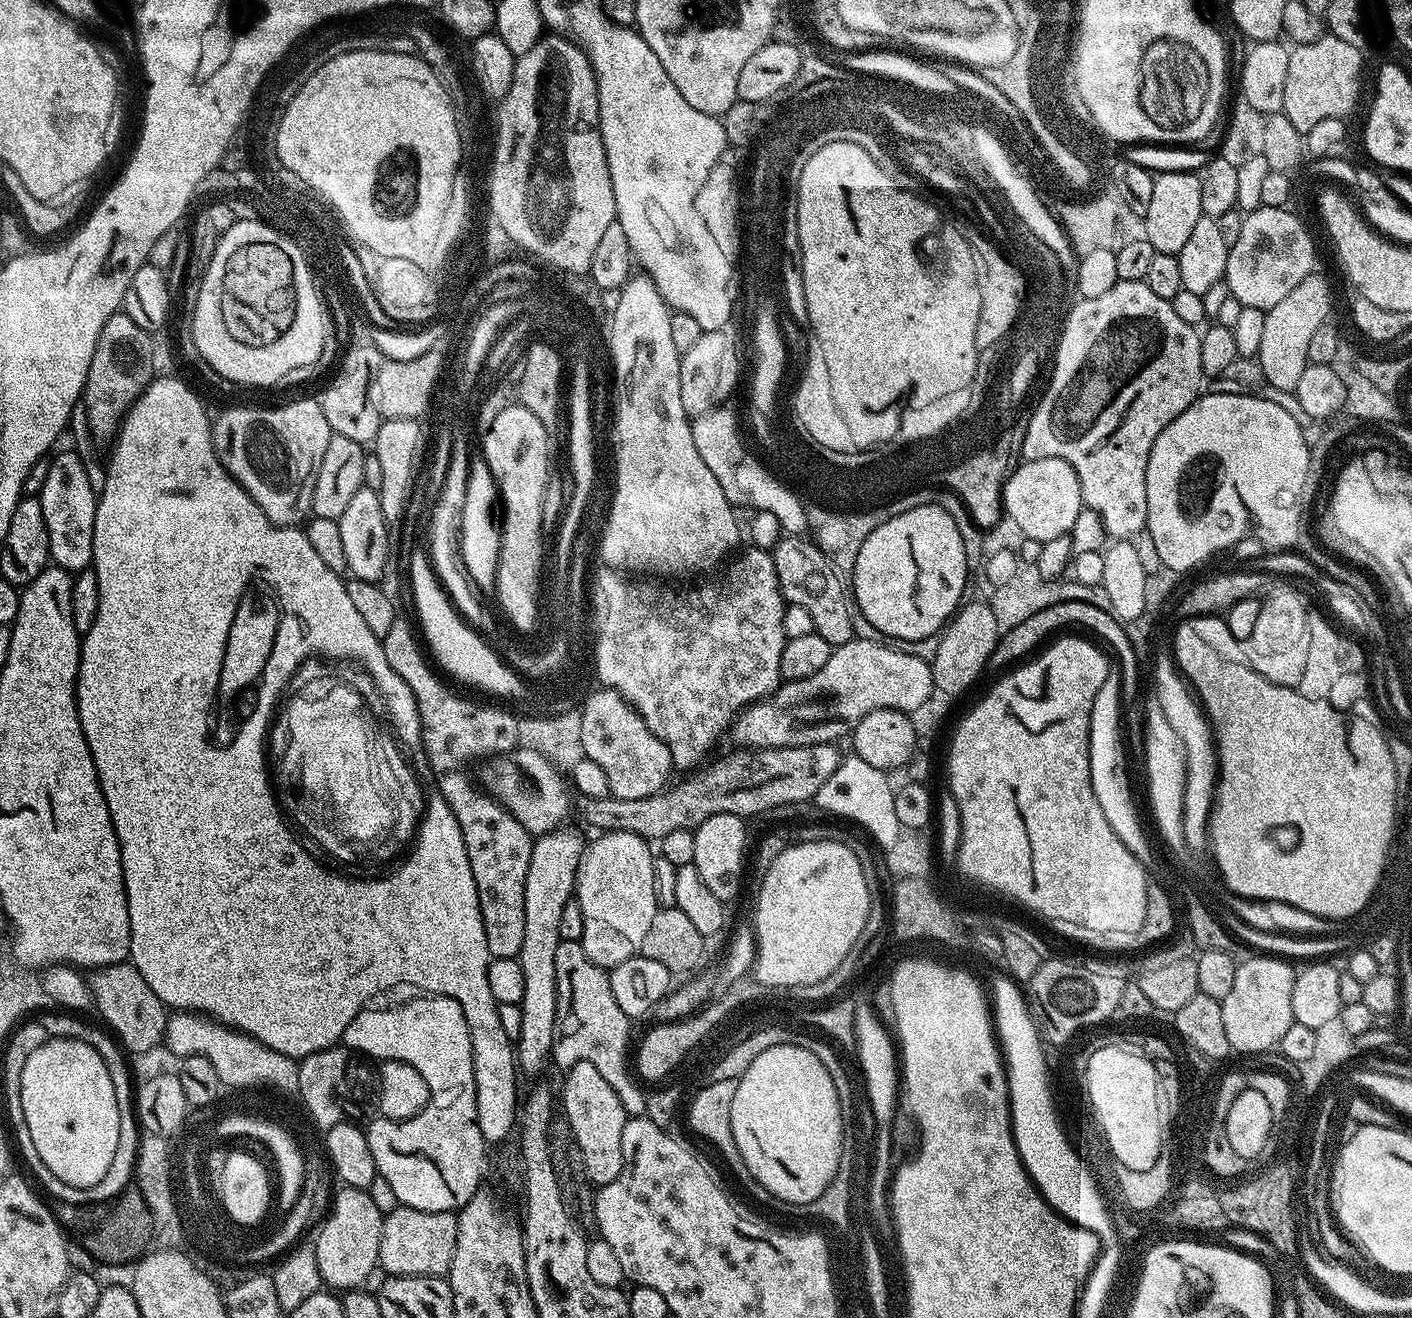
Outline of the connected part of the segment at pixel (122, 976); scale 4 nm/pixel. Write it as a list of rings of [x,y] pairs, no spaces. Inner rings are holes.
[[[131,962],[97,968],[87,977],[87,981],[92,989],[95,1011],[100,1011],[101,1018],[105,1020],[103,1023],[129,1053],[148,1052],[159,1040],[161,1043],[165,1039],[169,1009],[160,1001],[158,994],[146,986],[146,978],[142,978]]]

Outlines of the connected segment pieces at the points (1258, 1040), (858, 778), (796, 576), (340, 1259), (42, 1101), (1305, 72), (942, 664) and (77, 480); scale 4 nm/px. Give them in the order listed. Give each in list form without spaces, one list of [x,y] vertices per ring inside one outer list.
[[[1252,954],[1249,960],[1237,963],[1234,986],[1222,1001],[1222,1022],[1233,1053],[1267,1053],[1290,1030],[1294,1023],[1290,994],[1294,994],[1296,972],[1288,964],[1291,963],[1287,959],[1272,954]]]
[[[855,754],[845,755],[834,774],[818,790],[814,804],[832,816],[841,816],[844,820],[861,824],[873,836],[877,845],[892,844],[896,838],[896,816],[892,816],[892,799],[896,794],[888,793],[888,784],[884,784],[887,776],[889,773],[870,766],[870,762],[862,762],[862,758]]]
[[[791,534],[781,535],[770,549],[774,570],[778,574],[778,586],[785,601],[794,606],[803,606],[814,621],[814,632],[833,646],[850,642],[856,636],[854,630],[854,604],[850,599],[849,589],[842,581],[841,573],[830,566],[826,554],[811,539]]]
[[[347,1186],[335,1189],[330,1211],[323,1217],[324,1225],[314,1239],[320,1278],[329,1289],[356,1290],[366,1282],[369,1271],[380,1262],[378,1246],[382,1242],[384,1218],[385,1213],[374,1206],[374,1198],[367,1190]]]
[[[49,1038],[45,1044],[38,1046],[38,1050],[26,1058],[26,1066],[22,1066],[20,1101],[24,1121],[30,1129],[30,1138],[38,1149],[38,1155],[45,1156],[65,1179],[73,1180],[75,1184],[85,1184],[102,1174],[103,1168],[112,1160],[116,1099],[110,1070],[106,1070],[106,1062],[102,1062],[94,1046],[81,1040],[55,1038]]]
[[[1326,34],[1318,42],[1297,44],[1290,51],[1290,70],[1286,74],[1284,116],[1298,131],[1307,134],[1322,118],[1344,118],[1360,96],[1360,71],[1364,68],[1361,49]]]
[[[991,603],[967,604],[963,605],[964,609],[961,607],[953,615],[950,623],[943,629],[939,637],[940,645],[937,646],[936,653],[930,656],[933,689],[953,698],[959,698],[983,672],[986,672],[990,654],[1002,635],[992,613]]]
[[[58,452],[48,460],[46,482],[38,499],[42,506],[42,518],[46,518],[51,563],[75,574],[92,567],[94,514],[98,492],[95,487],[92,489],[92,480],[88,477],[88,468],[84,465],[83,458],[76,452]]]

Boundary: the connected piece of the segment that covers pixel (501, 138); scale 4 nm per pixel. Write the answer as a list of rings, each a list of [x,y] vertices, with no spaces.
[[[544,34],[540,40],[526,54],[516,57],[514,66],[514,78],[510,82],[510,88],[498,101],[496,112],[496,149],[492,152],[492,168],[489,176],[493,179],[492,200],[500,220],[503,220],[504,228],[524,244],[525,252],[529,257],[537,256],[541,265],[549,264],[564,274],[584,274],[592,267],[592,251],[598,247],[602,234],[612,224],[616,223],[616,203],[614,202],[614,186],[610,182],[610,166],[606,162],[606,150],[602,146],[602,134],[600,133],[600,115],[598,114],[598,86],[596,75],[592,69],[592,63],[584,49],[573,44],[571,40],[559,34]]]

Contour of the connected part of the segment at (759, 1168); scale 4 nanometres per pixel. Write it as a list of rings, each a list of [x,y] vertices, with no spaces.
[[[779,1044],[778,1046],[770,1046],[770,1050],[762,1050],[762,1054],[758,1054],[758,1058],[754,1058],[754,1062],[750,1062],[750,1066],[736,1081],[734,1103],[730,1105],[730,1126],[734,1130],[734,1142],[738,1142],[738,1150],[750,1170],[750,1174],[754,1174],[754,1178],[762,1186],[766,1186],[769,1194],[775,1196],[779,1201],[785,1200],[792,1204],[814,1202],[816,1192],[820,1192],[820,1188],[824,1188],[824,1184],[828,1184],[828,1180],[832,1177],[832,1168],[836,1168],[836,1148],[840,1148],[840,1118],[842,1114],[836,1116],[838,1092],[832,1092],[832,1084],[828,1084],[828,1076],[824,1076],[827,1070],[826,1066],[820,1068],[820,1064],[816,1064],[816,1060],[812,1060],[812,1056],[808,1056],[808,1052],[800,1052],[800,1048],[791,1048],[789,1044]]]

